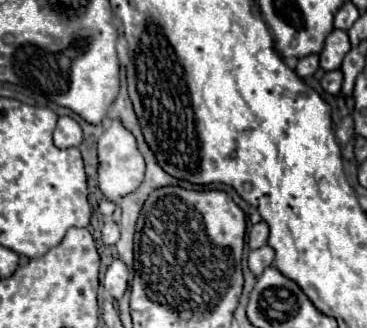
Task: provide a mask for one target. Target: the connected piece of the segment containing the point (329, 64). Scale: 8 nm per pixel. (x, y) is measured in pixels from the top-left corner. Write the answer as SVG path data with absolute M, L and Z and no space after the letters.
M332 30L326 36L324 48L320 52L320 66L324 70L338 70L344 54L350 50L348 34L344 30Z

